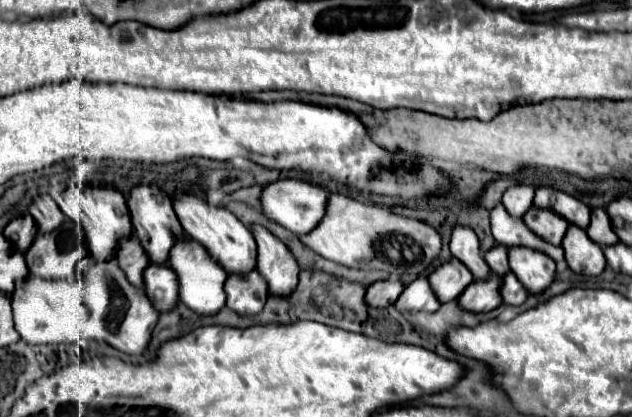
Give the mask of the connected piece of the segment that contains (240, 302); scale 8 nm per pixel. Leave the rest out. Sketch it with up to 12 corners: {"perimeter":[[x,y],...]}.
{"perimeter":[[258,270],[230,274],[226,306],[240,316],[260,314],[268,298]]}

